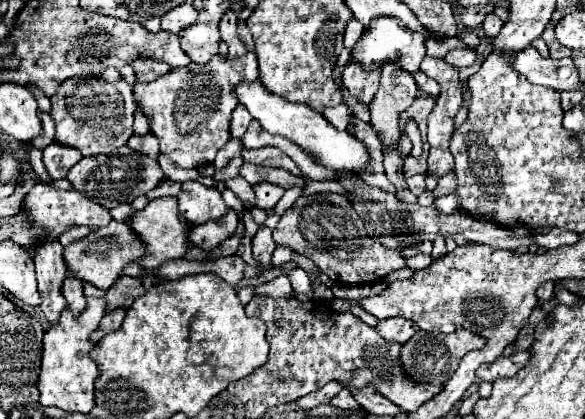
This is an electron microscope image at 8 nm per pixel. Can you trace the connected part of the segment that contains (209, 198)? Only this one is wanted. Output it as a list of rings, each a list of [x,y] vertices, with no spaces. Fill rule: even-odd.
[[[190,180],[182,184],[182,190],[178,194],[178,208],[180,214],[192,226],[208,220],[216,220],[228,210],[220,190],[214,186],[204,186],[198,180]]]

